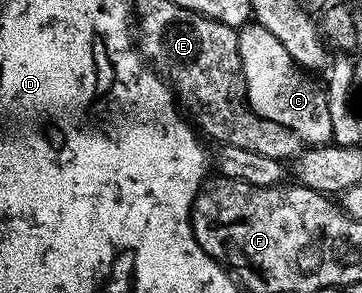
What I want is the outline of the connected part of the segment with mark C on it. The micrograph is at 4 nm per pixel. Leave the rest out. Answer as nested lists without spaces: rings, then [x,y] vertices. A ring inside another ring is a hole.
[[[256,22],[242,25],[238,31],[240,61],[243,62],[244,82],[247,86],[248,102],[260,117],[268,121],[277,122],[279,125],[287,126],[299,134],[302,141],[311,146],[324,146],[333,139],[333,118],[328,89],[313,80],[306,71],[298,68],[297,64],[287,53],[279,38],[275,37],[266,27]]]

